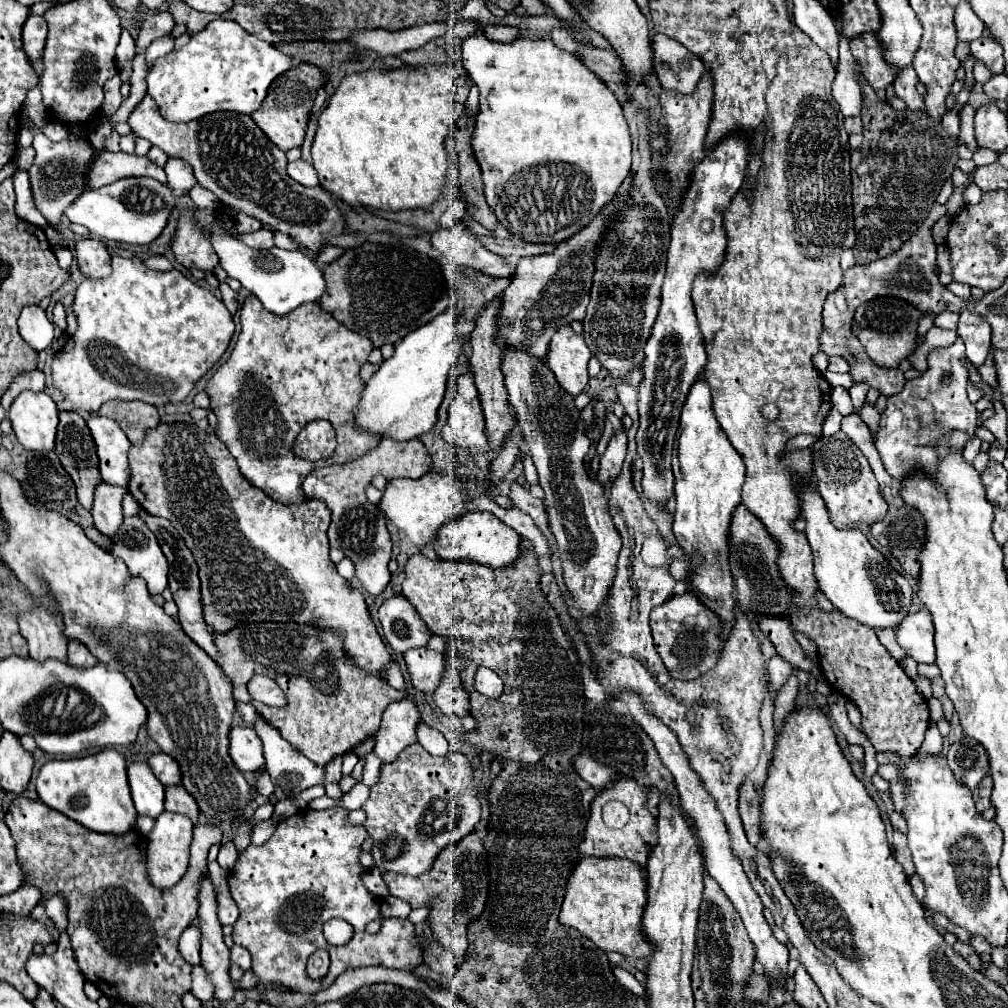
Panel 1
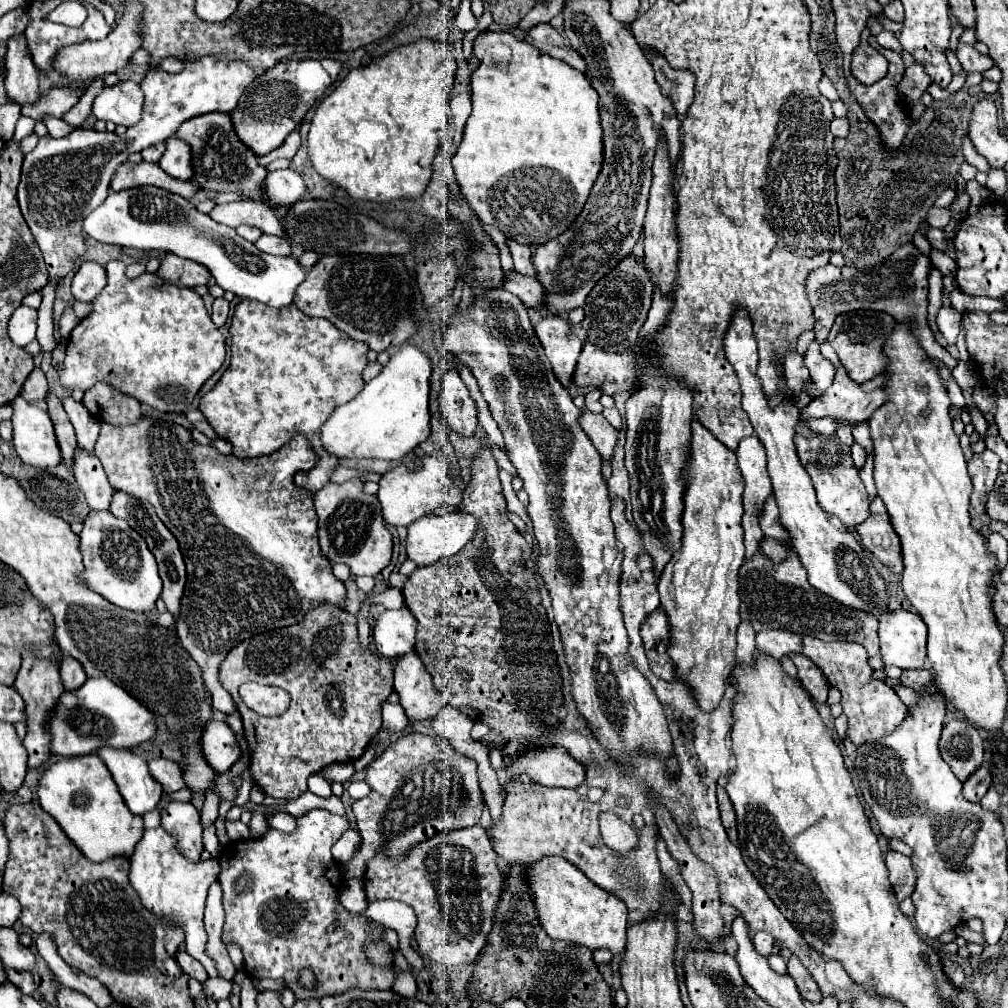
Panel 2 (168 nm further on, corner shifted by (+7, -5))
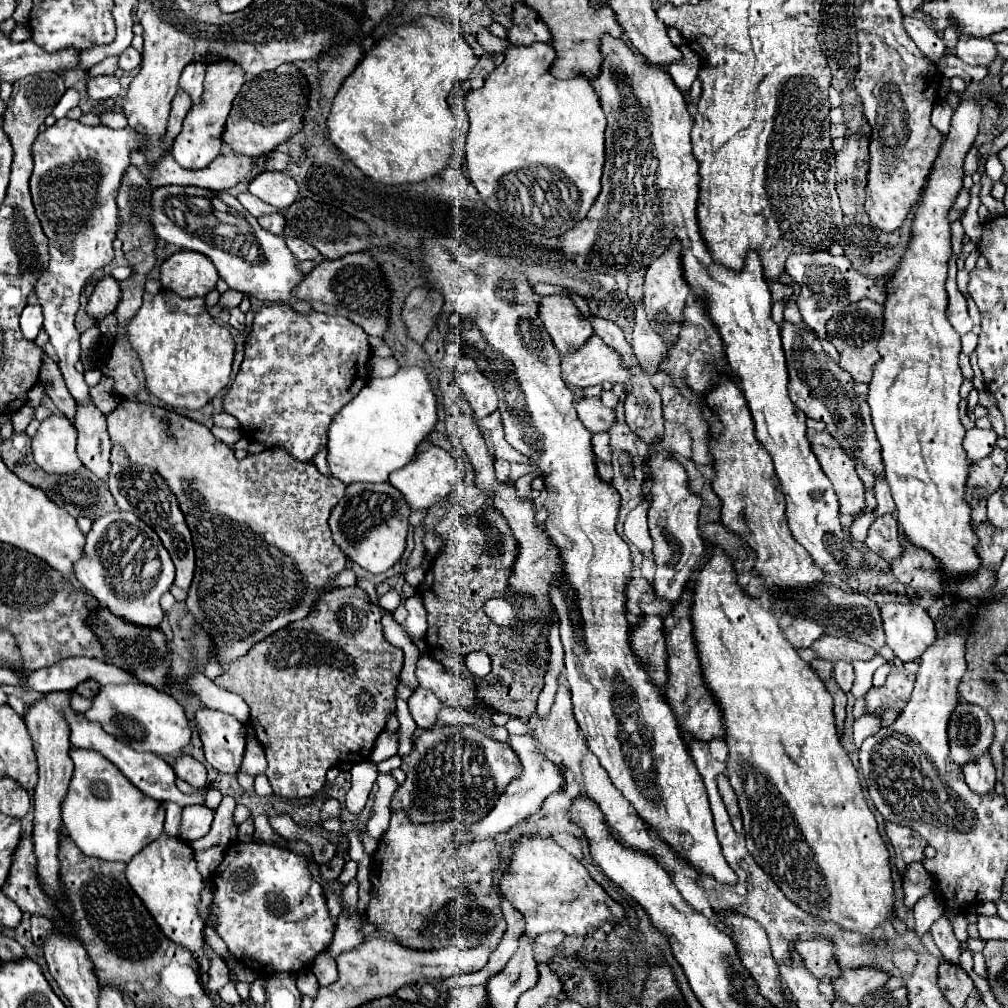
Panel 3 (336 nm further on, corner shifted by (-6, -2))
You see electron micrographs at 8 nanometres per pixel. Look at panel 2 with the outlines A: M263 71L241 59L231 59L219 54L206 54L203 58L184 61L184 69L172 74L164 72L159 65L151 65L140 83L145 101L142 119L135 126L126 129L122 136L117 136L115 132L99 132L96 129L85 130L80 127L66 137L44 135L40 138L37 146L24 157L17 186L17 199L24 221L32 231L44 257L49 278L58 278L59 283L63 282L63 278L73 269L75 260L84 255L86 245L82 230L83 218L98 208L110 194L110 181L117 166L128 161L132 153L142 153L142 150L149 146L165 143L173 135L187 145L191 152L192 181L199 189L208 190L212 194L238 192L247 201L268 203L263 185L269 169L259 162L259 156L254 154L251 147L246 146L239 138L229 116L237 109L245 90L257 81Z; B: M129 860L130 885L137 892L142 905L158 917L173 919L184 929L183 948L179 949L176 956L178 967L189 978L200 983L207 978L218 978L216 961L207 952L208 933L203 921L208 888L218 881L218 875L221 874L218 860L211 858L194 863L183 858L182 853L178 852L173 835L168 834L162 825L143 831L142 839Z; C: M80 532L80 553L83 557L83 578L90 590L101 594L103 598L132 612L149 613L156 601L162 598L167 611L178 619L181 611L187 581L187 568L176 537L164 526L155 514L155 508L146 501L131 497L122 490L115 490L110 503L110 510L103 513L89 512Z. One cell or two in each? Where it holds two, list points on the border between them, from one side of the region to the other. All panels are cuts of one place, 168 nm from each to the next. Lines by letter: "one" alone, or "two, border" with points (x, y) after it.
A: two, border (228, 115), (213, 111), (190, 117), (177, 128), (174, 134)
B: two, border (183, 946), (201, 964), (207, 977)
C: two, border (109, 510), (146, 542), (155, 558), (162, 583), (161, 596)

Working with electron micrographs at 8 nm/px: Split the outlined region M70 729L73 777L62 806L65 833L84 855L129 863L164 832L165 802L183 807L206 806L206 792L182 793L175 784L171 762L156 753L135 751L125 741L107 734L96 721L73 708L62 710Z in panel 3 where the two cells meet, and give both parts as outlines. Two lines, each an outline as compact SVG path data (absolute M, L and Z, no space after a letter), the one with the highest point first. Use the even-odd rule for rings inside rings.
M73 708L62 710L63 717L70 729L69 741L72 747L96 751L103 755L105 759L111 761L124 778L133 783L148 798L156 799L156 802L172 802L183 807L206 806L206 792L182 793L175 784L176 774L171 762L167 762L165 757L156 753L135 751L133 747L127 745L125 741L118 740L115 735L107 734L103 727L96 721L87 719L86 714L78 713Z
M72 747L73 777L62 806L65 833L84 855L129 863L164 832L164 803L148 798L123 773L96 751Z

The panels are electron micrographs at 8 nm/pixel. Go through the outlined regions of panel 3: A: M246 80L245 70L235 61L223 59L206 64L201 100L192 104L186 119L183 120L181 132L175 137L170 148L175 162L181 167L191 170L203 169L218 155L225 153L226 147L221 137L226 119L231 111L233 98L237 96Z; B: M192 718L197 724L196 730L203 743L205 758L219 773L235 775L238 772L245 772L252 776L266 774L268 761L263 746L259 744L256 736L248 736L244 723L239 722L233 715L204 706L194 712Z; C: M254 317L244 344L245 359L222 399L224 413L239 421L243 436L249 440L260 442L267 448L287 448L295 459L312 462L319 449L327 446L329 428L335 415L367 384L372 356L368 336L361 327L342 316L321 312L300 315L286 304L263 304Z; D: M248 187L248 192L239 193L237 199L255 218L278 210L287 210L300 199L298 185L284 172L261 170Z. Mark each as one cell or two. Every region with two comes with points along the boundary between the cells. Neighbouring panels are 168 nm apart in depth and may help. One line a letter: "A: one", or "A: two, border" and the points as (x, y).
A: one
B: two, border (247, 735), (245, 737), (245, 749), (239, 768), (240, 771)
C: one
D: two, border (247, 192), (254, 194), (278, 209)

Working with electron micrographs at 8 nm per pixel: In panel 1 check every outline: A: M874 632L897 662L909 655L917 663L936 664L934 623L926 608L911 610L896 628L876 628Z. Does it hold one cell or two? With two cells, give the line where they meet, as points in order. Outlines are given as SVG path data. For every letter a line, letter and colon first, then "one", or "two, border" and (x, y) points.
A: two, border (894, 628), (895, 640), (906, 654)

